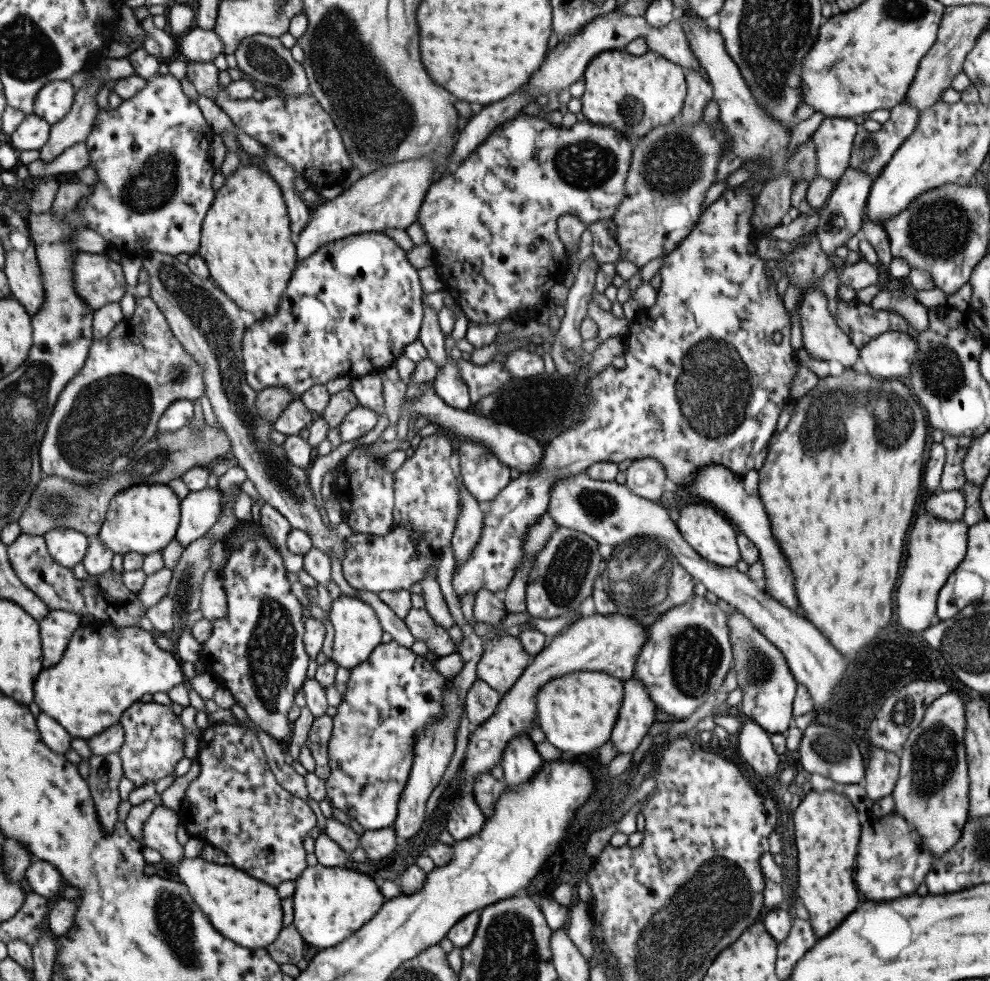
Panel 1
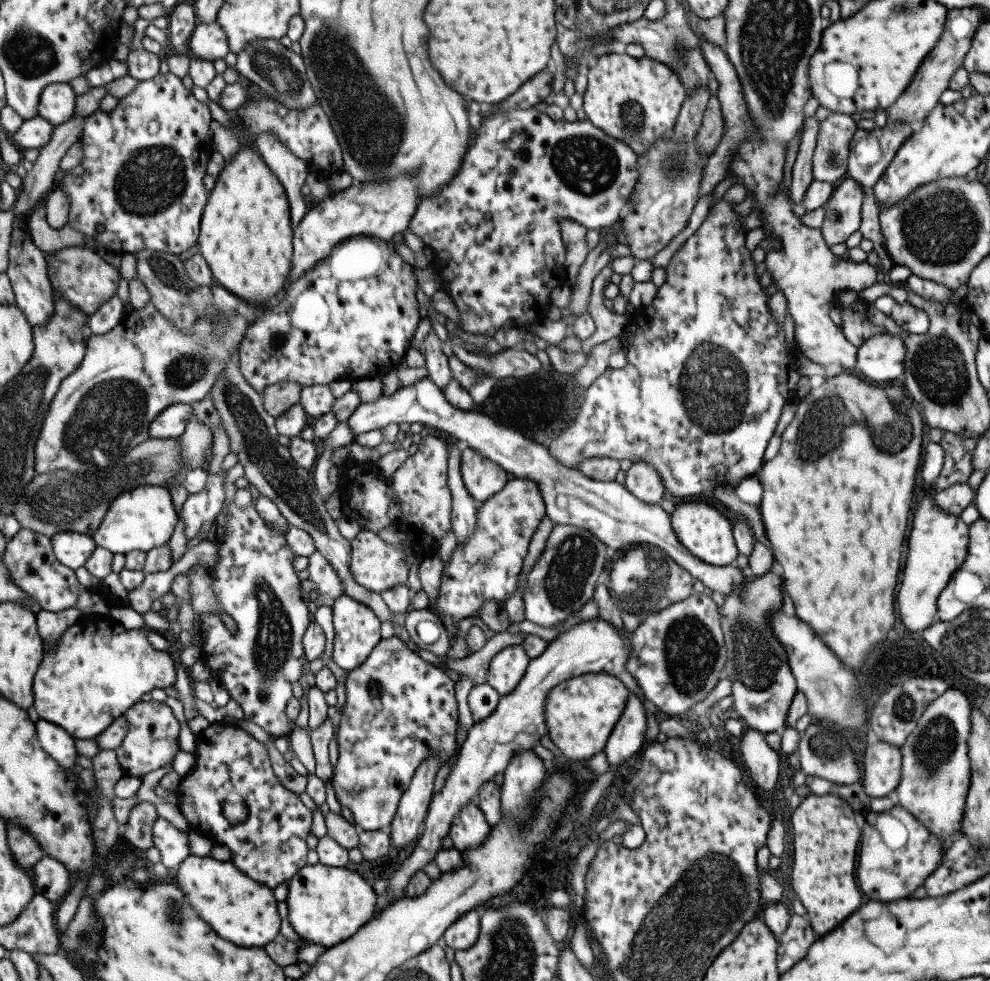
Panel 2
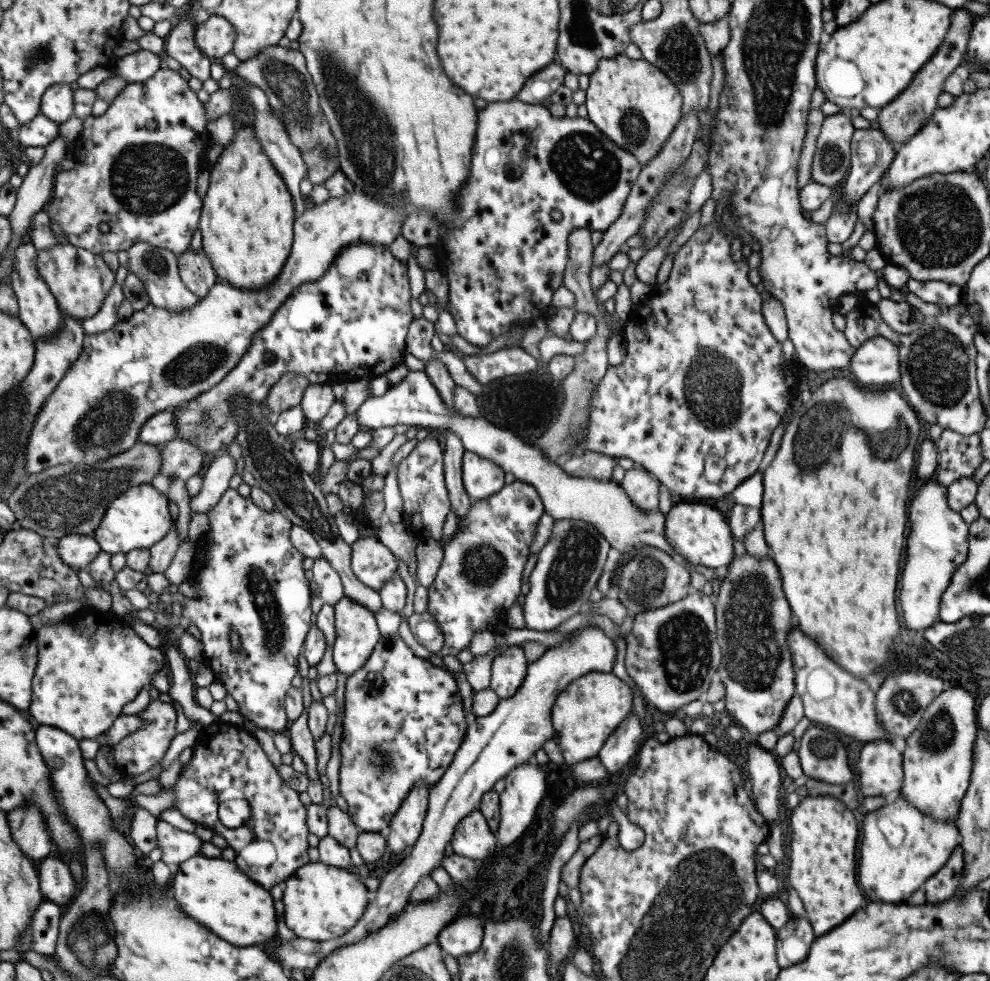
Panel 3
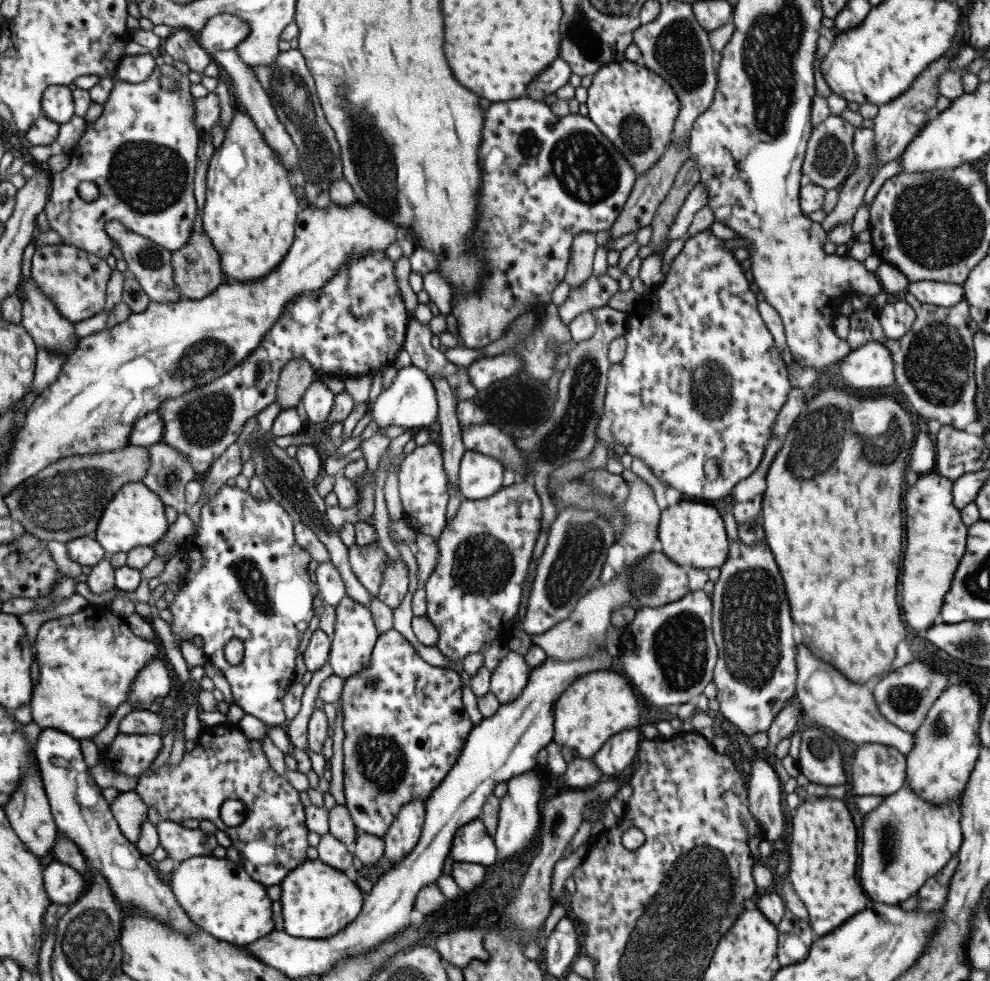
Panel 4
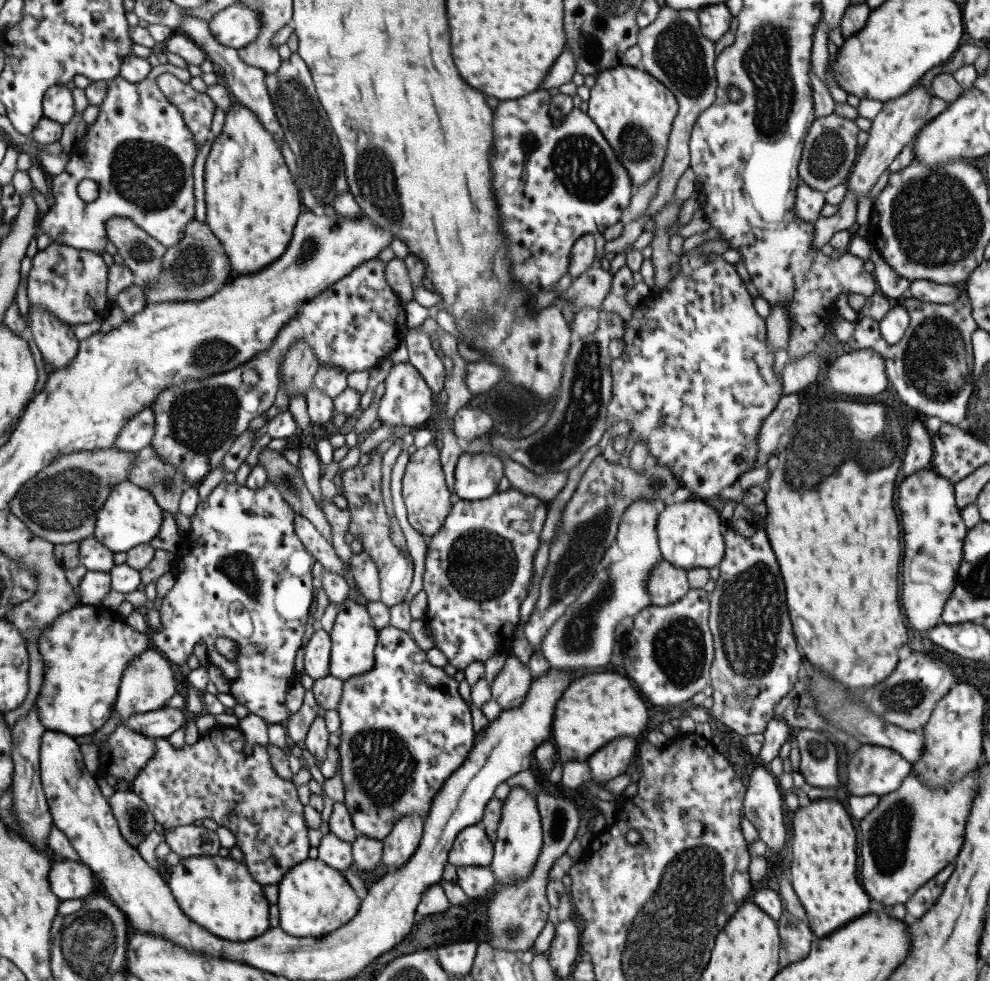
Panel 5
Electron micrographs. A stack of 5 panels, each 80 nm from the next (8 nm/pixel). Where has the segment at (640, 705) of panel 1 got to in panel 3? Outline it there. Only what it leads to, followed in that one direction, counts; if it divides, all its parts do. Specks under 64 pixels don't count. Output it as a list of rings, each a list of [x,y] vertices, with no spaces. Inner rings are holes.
[[[631,712],[629,720],[623,720],[623,724],[619,724],[605,740],[596,758],[606,773],[617,772],[637,754],[644,740],[640,718]]]

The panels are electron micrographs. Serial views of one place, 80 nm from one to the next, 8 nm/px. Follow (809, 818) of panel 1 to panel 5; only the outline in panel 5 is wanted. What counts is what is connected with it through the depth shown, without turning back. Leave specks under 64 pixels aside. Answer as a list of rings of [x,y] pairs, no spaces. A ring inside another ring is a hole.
[[[817,800],[793,814],[791,820],[791,886],[805,910],[808,926],[819,938],[867,912],[869,898],[857,882],[855,830],[839,802]]]

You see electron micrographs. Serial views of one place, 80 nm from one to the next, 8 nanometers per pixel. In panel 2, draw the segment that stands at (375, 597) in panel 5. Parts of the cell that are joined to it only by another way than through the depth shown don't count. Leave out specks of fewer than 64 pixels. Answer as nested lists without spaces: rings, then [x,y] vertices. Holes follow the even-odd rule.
[[[361,529],[350,541],[349,572],[353,582],[367,590],[380,593],[383,590],[405,584],[408,580],[408,564],[401,550],[387,546],[384,540],[374,532]]]

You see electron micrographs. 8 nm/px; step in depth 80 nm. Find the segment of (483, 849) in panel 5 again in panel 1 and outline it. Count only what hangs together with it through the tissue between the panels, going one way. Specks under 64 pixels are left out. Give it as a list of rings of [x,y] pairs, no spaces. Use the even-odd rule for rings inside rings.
[[[463,794],[453,799],[445,820],[446,831],[454,841],[469,839],[483,828],[486,818],[479,811],[472,796]]]

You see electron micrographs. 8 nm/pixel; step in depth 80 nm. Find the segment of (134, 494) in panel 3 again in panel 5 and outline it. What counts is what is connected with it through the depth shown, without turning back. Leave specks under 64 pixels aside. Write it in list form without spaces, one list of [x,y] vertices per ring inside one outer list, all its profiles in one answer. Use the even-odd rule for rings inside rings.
[[[129,481],[117,483],[110,488],[105,502],[97,511],[91,536],[111,553],[129,551],[155,538],[161,526],[162,512],[153,496],[144,488]]]

